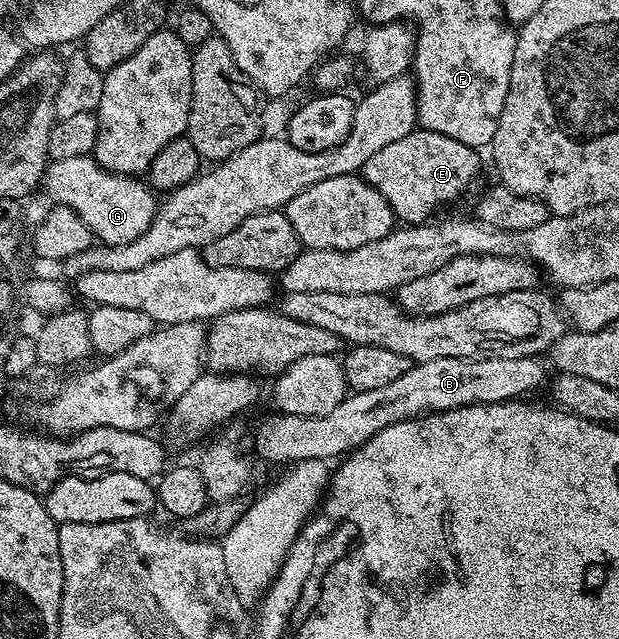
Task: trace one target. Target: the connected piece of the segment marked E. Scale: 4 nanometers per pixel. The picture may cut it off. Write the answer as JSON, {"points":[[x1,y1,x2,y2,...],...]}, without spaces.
{"points":[[419,127,394,143,381,147,377,155,363,164,361,176,385,195,400,222,421,225,432,220,434,209,457,200,474,183,479,173,479,156,470,145]]}

